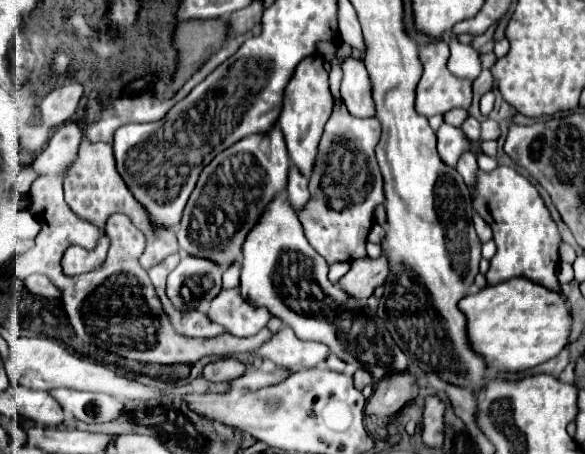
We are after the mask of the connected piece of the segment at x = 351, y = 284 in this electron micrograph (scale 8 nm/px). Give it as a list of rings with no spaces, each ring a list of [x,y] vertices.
[[[386,255],[380,259],[356,259],[350,271],[340,279],[340,287],[354,299],[366,299],[372,291],[386,281],[388,261]]]

